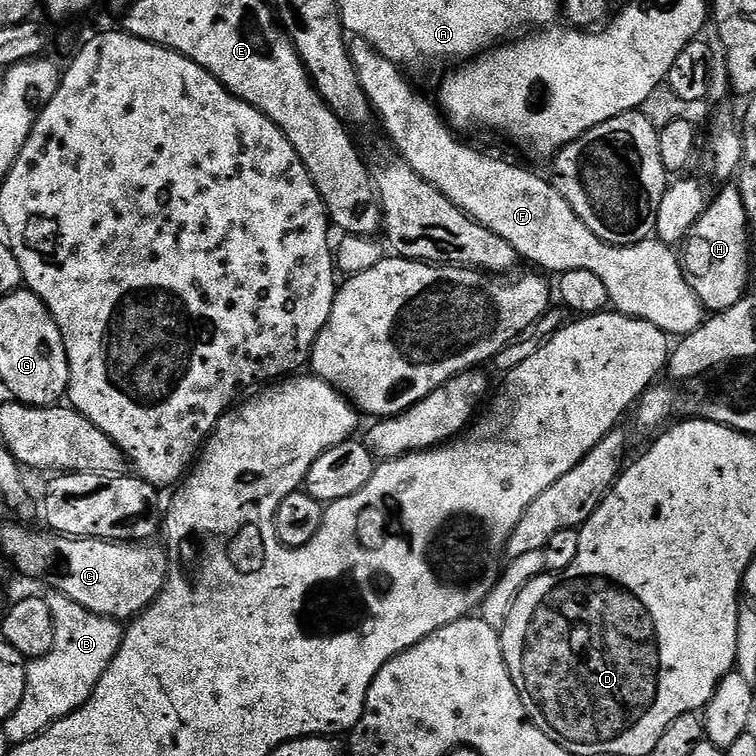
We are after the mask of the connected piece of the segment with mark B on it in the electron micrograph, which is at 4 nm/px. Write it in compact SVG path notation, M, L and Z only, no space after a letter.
M55 590L45 600L55 622L54 646L42 658L29 663L22 703L10 718L3 721L6 738L12 746L32 739L81 708L123 640L124 628L119 621L96 615Z

